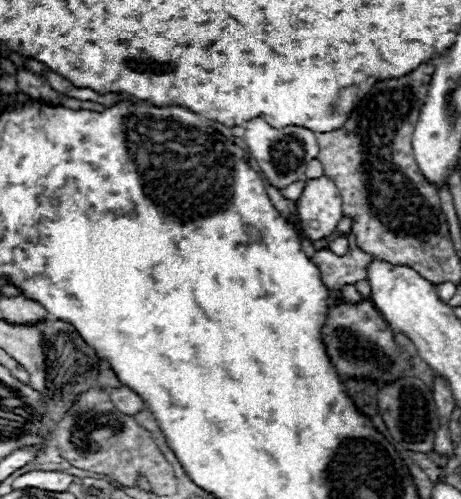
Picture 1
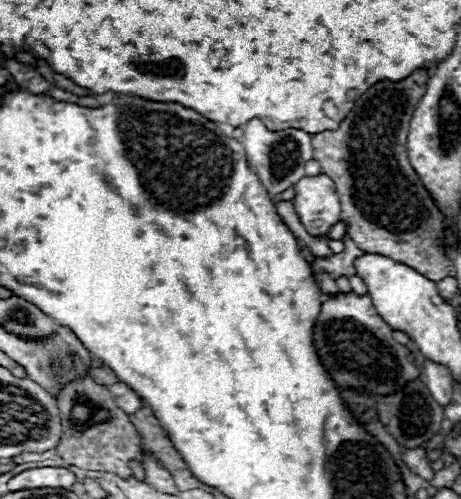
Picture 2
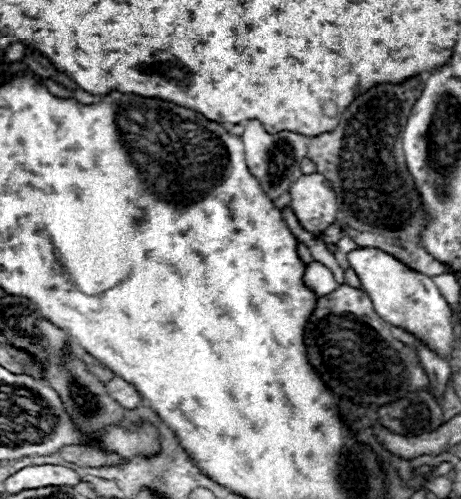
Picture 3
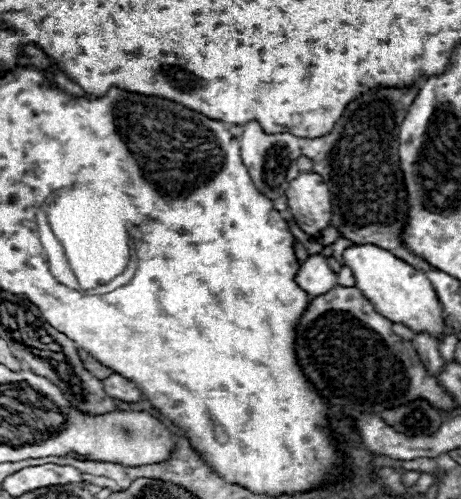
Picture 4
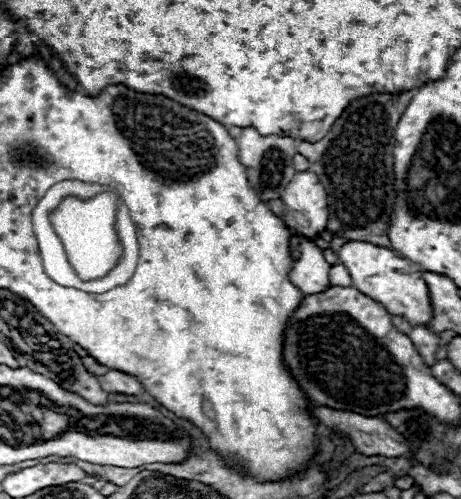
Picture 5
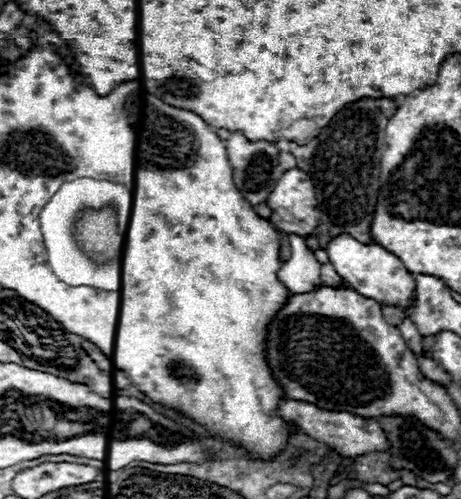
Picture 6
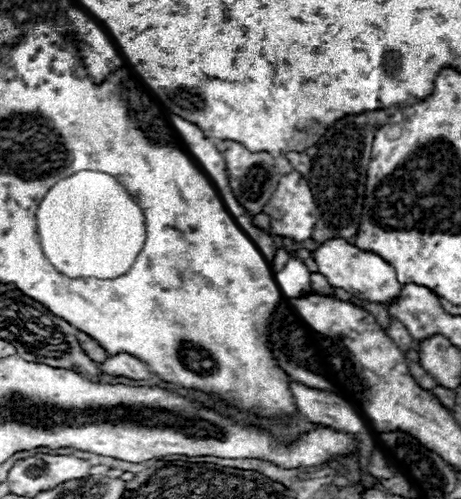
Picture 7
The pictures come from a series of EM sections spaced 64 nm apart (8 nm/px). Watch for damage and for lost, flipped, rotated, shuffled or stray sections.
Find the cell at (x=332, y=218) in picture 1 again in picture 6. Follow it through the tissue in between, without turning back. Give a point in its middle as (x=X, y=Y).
(x=293, y=204)

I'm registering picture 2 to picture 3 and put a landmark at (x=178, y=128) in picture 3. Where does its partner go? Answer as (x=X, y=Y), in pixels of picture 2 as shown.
(x=178, y=128)

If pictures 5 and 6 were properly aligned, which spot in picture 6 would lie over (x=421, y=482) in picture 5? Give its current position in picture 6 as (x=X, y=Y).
(x=414, y=482)

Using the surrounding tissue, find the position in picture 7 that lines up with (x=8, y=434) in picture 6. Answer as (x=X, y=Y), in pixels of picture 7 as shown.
(x=5, y=429)

